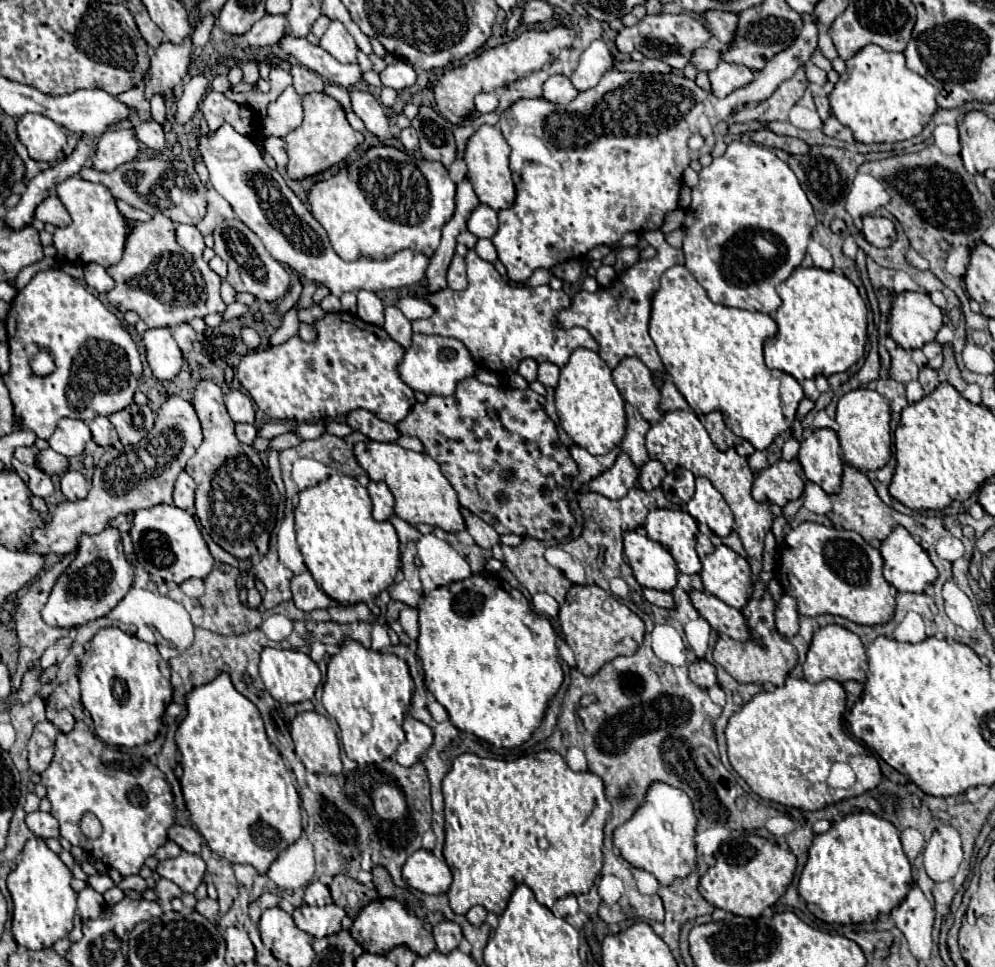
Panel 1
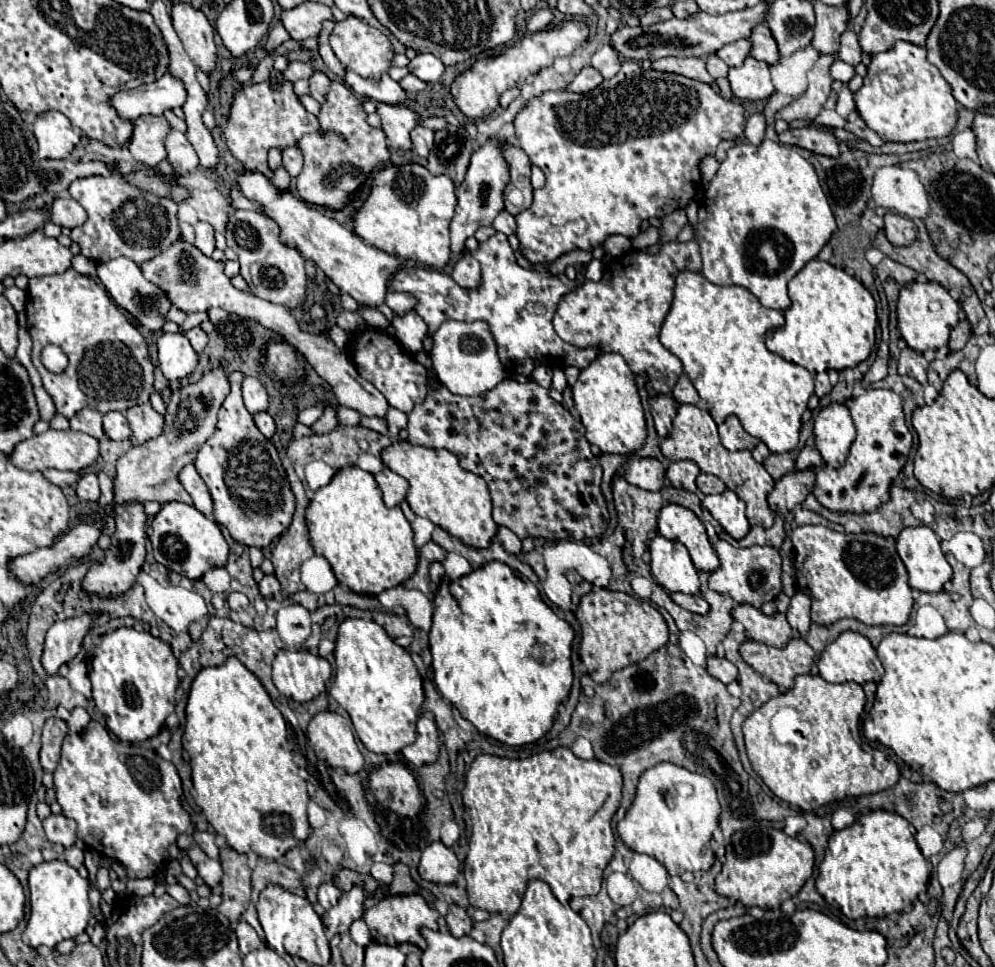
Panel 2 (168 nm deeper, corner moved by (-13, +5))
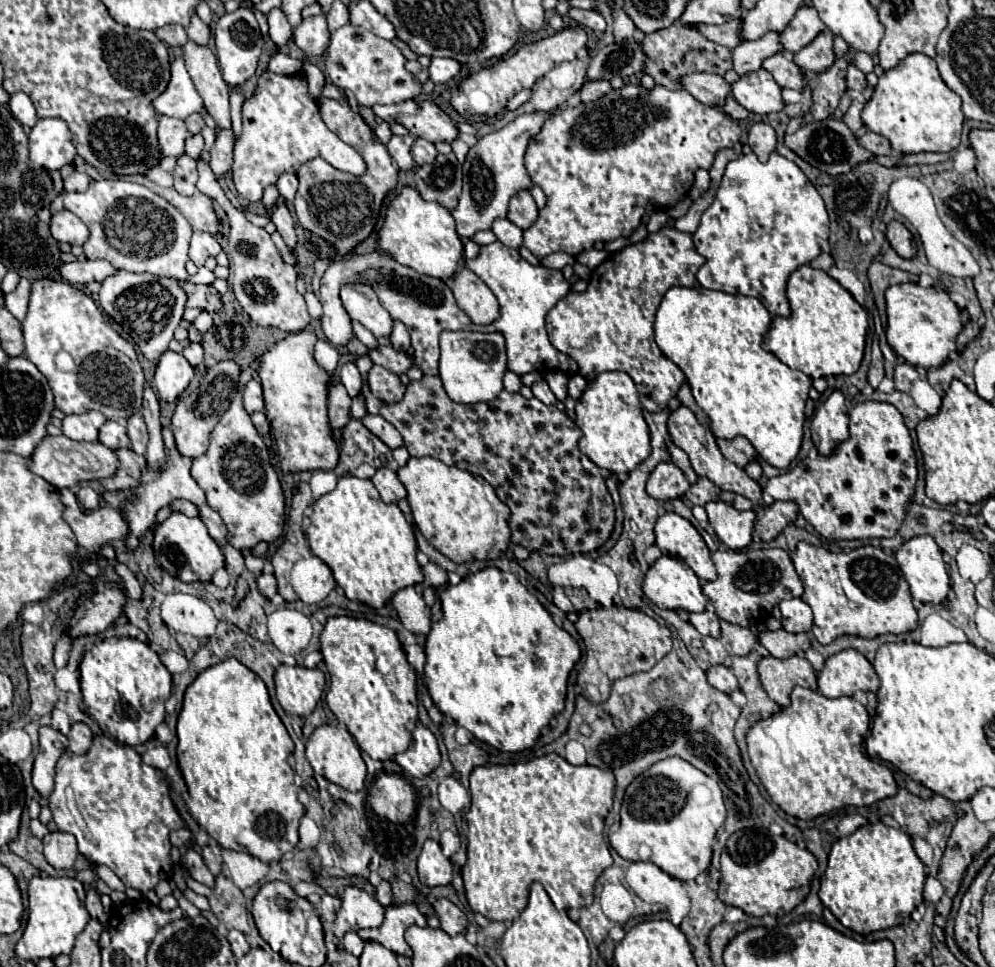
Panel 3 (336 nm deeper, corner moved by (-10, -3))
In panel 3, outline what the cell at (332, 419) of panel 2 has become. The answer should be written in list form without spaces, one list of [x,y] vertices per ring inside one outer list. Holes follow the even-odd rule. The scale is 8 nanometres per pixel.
[[[338,382],[330,388],[328,394],[328,420],[330,420],[330,428],[338,430],[342,426],[346,426],[346,422],[350,420],[350,404],[352,398],[348,396],[346,388]]]

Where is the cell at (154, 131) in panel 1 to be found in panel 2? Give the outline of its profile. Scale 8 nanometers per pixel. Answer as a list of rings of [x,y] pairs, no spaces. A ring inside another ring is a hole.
[[[171,130],[167,140],[165,140],[165,148],[169,152],[167,160],[171,162],[177,178],[183,178],[183,176],[197,170],[197,166],[199,166],[197,152],[195,152],[195,148],[191,146],[191,142],[187,140],[187,136],[183,132]]]

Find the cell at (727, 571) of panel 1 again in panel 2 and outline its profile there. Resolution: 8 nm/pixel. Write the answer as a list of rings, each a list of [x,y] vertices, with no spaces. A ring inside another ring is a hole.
[[[729,542],[715,544],[715,552],[721,560],[721,568],[711,572],[709,588],[735,600],[737,604],[751,604],[761,608],[765,602],[775,600],[781,592],[781,556],[771,546],[751,546],[751,548],[735,548]]]

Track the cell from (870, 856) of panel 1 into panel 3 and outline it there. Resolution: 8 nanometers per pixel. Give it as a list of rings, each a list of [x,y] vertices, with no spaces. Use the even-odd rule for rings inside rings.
[[[876,822],[834,842],[818,896],[846,928],[870,934],[898,926],[910,916],[924,900],[924,880],[926,868],[916,856],[908,832]]]

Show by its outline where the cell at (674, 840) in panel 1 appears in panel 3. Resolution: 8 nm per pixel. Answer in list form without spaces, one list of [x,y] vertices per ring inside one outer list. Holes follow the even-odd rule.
[[[666,758],[642,772],[626,788],[620,814],[620,828],[610,832],[608,838],[622,858],[652,862],[672,878],[692,882],[710,868],[712,840],[724,824],[726,808],[720,786],[710,776],[682,758]]]

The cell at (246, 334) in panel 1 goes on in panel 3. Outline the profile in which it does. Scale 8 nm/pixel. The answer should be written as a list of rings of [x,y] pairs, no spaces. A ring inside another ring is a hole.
[[[300,330],[288,334],[276,342],[260,358],[260,382],[264,388],[266,416],[276,436],[278,456],[284,472],[304,470],[332,470],[338,464],[338,446],[332,440],[328,424],[328,374],[314,360],[316,334],[312,330]]]

